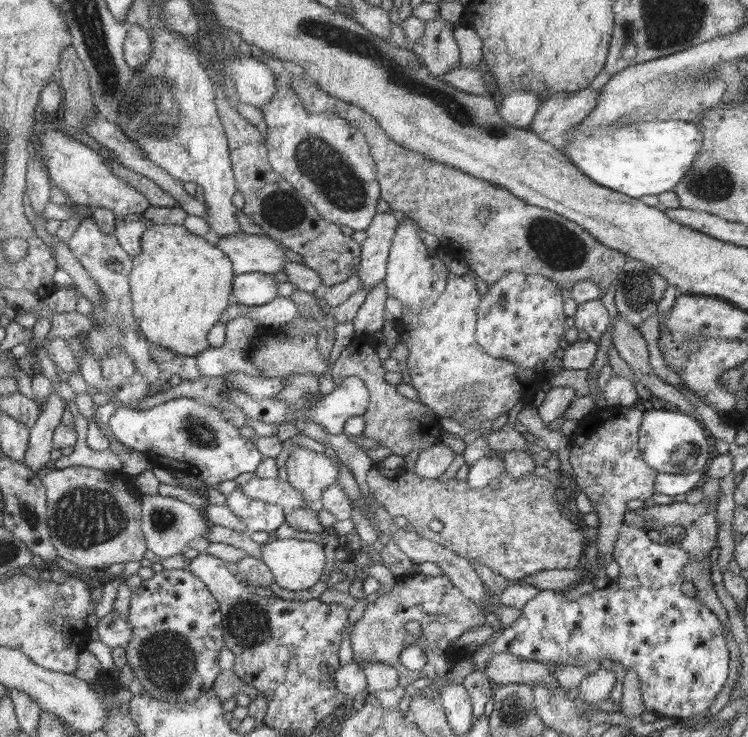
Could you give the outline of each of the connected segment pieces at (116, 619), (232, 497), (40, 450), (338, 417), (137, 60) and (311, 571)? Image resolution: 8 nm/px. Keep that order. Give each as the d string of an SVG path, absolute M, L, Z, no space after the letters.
M114 610L100 618L92 633L93 638L111 649L128 646L132 640L132 627L128 623L128 617L117 614Z
M236 480L235 489L226 496L228 507L240 517L248 528L248 533L267 532L271 535L286 520L286 510L263 500L253 501L241 490L241 481Z
M53 389L48 396L46 408L41 411L36 422L29 428L28 448L23 463L32 472L38 472L46 466L53 448L53 434L58 423L61 423L64 404L67 401L60 397Z
M350 376L311 406L309 419L325 426L331 435L342 434L348 418L363 416L367 411L369 397L369 388L364 381Z
M126 24L127 37L123 42L123 57L134 71L139 70L151 57L153 46L150 34L135 24Z
M272 537L262 545L261 558L273 575L273 582L280 588L298 592L304 588L312 588L320 580L324 566L326 566L326 552L320 543L294 538L276 539Z

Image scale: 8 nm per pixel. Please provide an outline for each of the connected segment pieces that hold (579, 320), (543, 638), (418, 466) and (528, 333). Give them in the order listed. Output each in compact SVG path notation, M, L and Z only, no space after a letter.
M600 299L578 303L576 313L571 319L578 330L586 332L596 344L610 324L610 314Z
M625 521L619 528L618 538L613 552L613 560L620 565L620 575L616 576L614 580L611 580L608 586L602 588L602 590L594 590L592 594L586 594L586 596L580 597L576 601L570 601L564 597L564 592L558 591L538 591L536 596L530 600L521 610L522 614L518 616L518 620L510 626L510 628L504 629L501 636L498 636L494 643L485 644L476 651L476 654L472 656L472 662L476 666L478 673L481 673L485 669L487 662L490 658L496 654L508 653L518 658L524 658L530 661L538 661L547 664L548 662L555 662L556 664L563 665L584 665L586 662L592 660L600 660L601 658L610 658L613 662L620 662L624 668L630 668L634 670L639 676L639 682L641 684L641 693L643 705L645 711L656 712L661 714L662 717L671 718L674 720L684 720L686 718L698 718L698 716L706 716L708 714L708 708L712 706L712 702L716 700L716 695L724 688L728 673L729 673L729 651L726 645L725 638L723 637L722 628L720 628L720 622L716 618L716 614L706 608L702 602L696 598L690 596L684 596L682 594L682 585L685 580L682 580L682 569L688 565L691 560L690 553L684 550L678 544L660 544L650 540L647 531L642 526L628 526Z
M440 442L422 450L414 464L414 472L422 478L440 478L454 462L455 452Z
M507 272L489 291L478 308L478 342L494 358L536 370L556 350L566 328L562 294L550 279L539 274Z

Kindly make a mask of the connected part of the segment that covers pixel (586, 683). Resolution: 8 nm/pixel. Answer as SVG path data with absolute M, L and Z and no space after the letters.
M600 667L588 674L579 684L580 699L593 708L595 703L607 701L610 698L612 689L616 683L614 671Z

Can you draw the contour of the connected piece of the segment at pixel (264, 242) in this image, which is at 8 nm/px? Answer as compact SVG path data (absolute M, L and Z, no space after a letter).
M240 233L228 238L219 238L216 244L234 263L238 274L259 272L274 274L283 272L283 264L288 260L280 244L268 236Z

